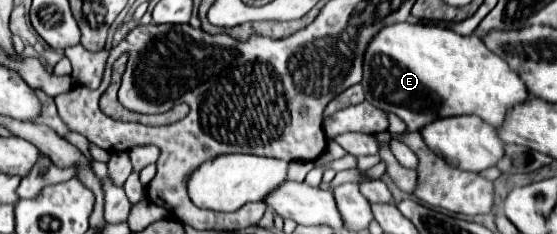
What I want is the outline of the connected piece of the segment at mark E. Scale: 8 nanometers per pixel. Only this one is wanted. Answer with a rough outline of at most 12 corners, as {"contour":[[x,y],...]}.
{"contour":[[399,22],[363,56],[369,104],[411,132],[501,126],[521,78],[475,34]]}

